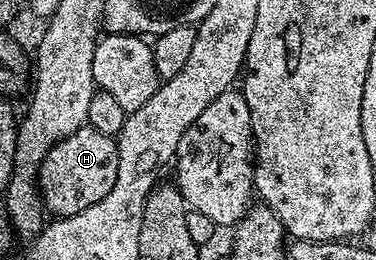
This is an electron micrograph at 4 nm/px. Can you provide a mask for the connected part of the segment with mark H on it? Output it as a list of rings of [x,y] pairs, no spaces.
[[[89,125],[76,129],[68,137],[64,137],[46,154],[38,167],[38,194],[42,196],[43,208],[51,216],[75,215],[100,201],[100,197],[108,197],[108,193],[116,185],[116,165],[118,164],[118,144],[115,136],[96,133]]]

